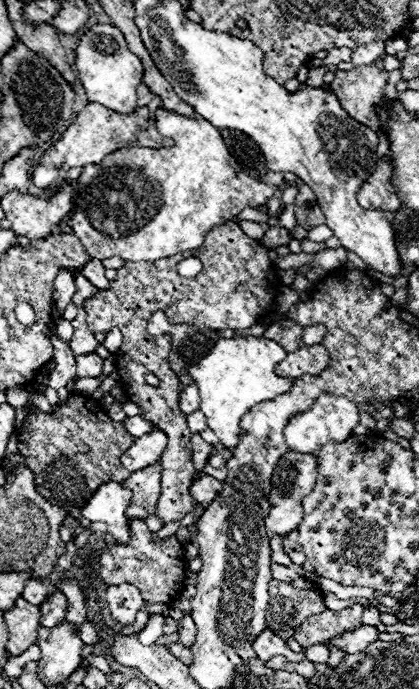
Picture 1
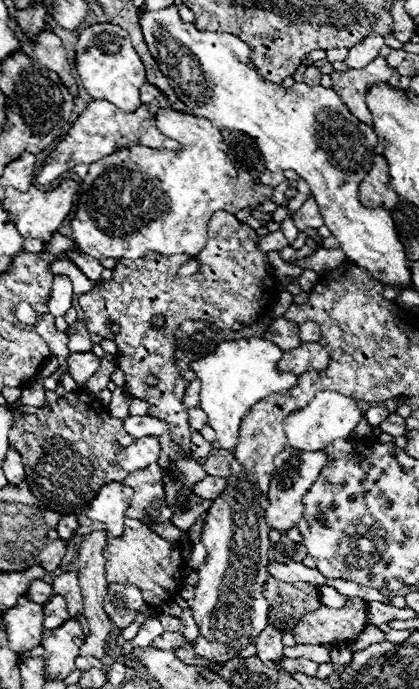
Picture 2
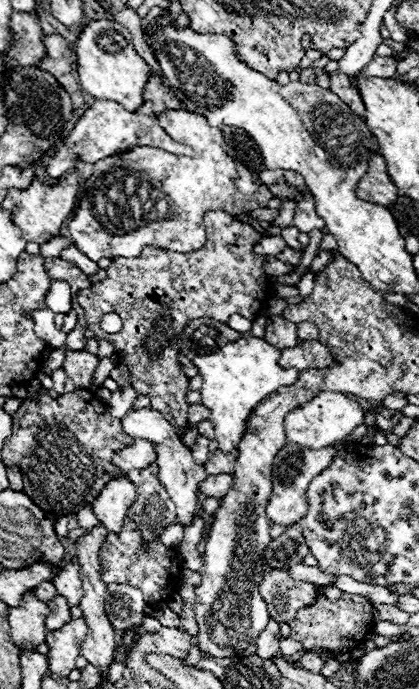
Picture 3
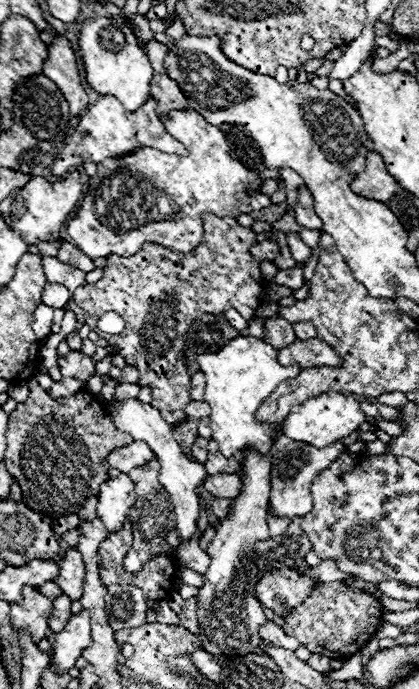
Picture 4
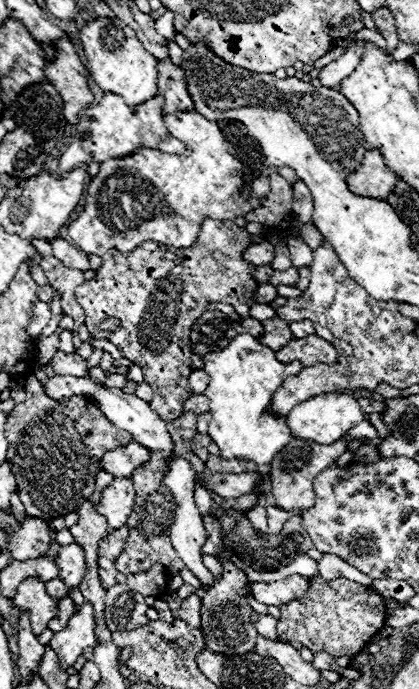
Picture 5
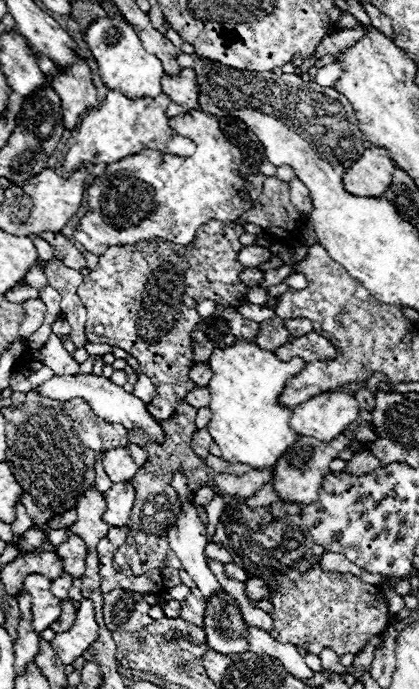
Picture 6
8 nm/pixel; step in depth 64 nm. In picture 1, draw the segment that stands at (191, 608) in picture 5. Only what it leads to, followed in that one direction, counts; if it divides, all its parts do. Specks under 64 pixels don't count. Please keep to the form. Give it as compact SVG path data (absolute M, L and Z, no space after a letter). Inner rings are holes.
M186 612L184 618L180 620L180 624L178 624L178 634L180 634L180 642L182 642L182 644L186 644L186 646L192 646L192 644L194 644L196 624L194 624L190 612Z

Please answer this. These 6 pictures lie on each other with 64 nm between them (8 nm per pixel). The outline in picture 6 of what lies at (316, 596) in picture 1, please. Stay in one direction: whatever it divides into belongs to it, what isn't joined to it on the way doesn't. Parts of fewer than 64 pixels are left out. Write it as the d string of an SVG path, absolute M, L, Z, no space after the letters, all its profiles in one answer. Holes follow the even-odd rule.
M248 578L244 582L244 594L250 598L250 600L264 600L268 596L268 586L264 580L260 578Z

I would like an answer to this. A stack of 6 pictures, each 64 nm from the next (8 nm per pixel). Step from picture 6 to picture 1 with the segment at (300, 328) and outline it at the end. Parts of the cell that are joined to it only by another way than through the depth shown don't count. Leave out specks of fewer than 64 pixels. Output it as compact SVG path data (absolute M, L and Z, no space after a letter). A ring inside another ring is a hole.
M314 324L314 326L304 326L302 332L302 340L304 344L320 344L322 338L326 334L326 328L322 324Z

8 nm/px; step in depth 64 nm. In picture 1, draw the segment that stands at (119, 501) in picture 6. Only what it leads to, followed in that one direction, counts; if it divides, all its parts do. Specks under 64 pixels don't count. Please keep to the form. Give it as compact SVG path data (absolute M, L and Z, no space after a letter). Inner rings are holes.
M118 482L102 484L94 498L82 508L82 516L90 522L104 522L108 526L108 538L118 542L128 542L128 518L126 508L130 504L132 492Z

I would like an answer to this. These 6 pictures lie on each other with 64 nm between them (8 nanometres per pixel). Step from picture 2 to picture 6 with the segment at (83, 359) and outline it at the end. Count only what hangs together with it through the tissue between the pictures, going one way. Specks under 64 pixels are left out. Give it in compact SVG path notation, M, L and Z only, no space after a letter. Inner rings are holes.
M50 334L48 342L42 348L30 350L30 358L52 368L54 374L58 374L58 376L68 376L68 374L74 376L74 374L78 374L78 368L80 368L80 364L66 352L66 348L62 346L62 342L56 334Z

